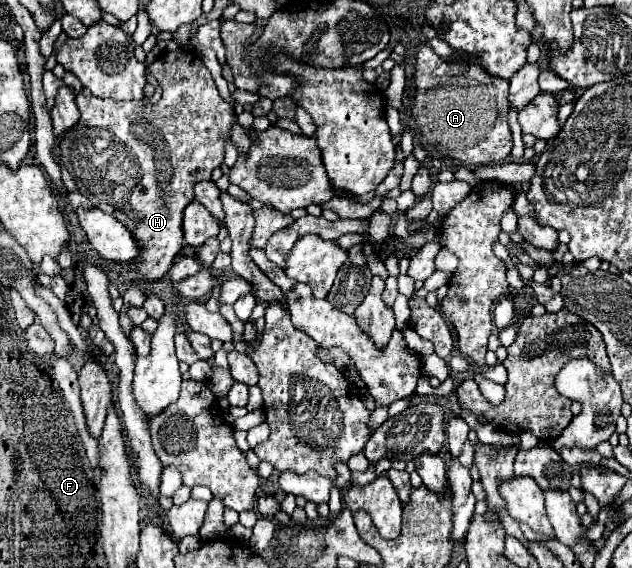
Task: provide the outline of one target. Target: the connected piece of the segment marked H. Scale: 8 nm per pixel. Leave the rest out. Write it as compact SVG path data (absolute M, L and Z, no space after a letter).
M182 49L162 53L152 65L152 75L162 85L162 99L156 105L148 105L144 101L114 101L114 99L98 99L90 95L90 91L82 89L76 99L80 109L80 121L74 129L70 129L60 139L62 163L70 171L76 181L78 191L88 197L88 201L102 209L104 213L116 217L136 239L140 253L134 259L134 265L140 273L138 285L132 285L124 291L124 307L118 313L122 331L130 337L134 323L128 317L130 307L142 307L146 301L144 283L154 283L166 275L174 257L184 247L182 233L182 211L188 203L194 201L194 185L200 181L210 181L212 171L224 161L224 145L230 139L232 125L236 123L234 107L224 101L214 85L214 79L200 55L186 53Z

